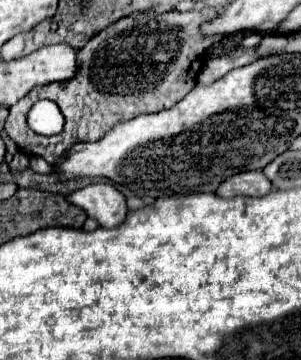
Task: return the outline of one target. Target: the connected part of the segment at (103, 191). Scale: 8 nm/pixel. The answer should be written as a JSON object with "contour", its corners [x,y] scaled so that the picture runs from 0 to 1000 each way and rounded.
{"contour":[[[299,511],[219,550],[226,561],[279,578],[286,594],[326,611],[326,622],[346,633],[379,633],[405,622],[425,589],[419,544],[365,511]]]}

